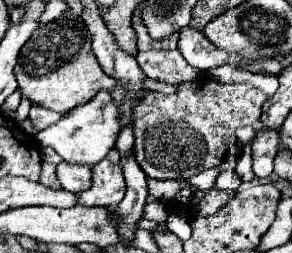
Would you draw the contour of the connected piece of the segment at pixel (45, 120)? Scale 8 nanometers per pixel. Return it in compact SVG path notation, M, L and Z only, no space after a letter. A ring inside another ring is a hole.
M31 106L29 118L31 118L31 122L35 124L35 132L39 132L39 130L43 130L45 126L55 124L55 122L61 118L61 114L53 114L51 110L45 110L43 106Z

